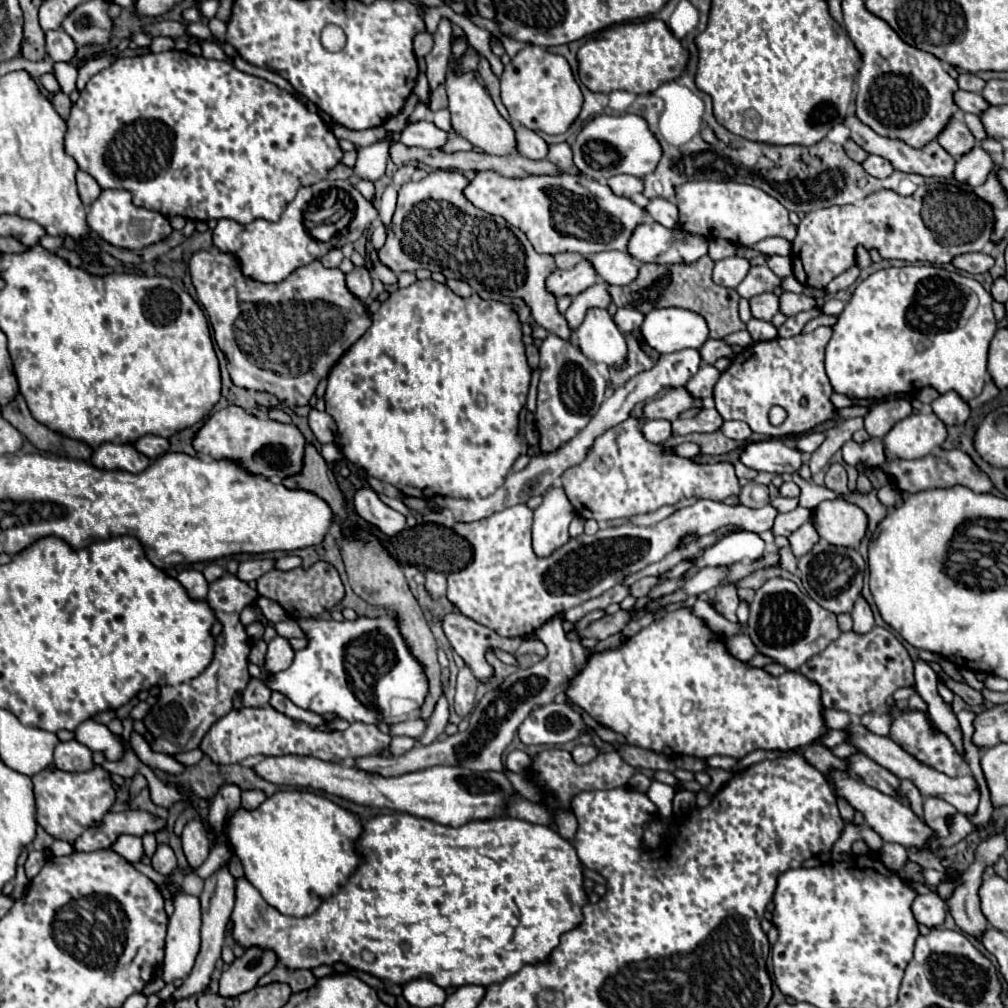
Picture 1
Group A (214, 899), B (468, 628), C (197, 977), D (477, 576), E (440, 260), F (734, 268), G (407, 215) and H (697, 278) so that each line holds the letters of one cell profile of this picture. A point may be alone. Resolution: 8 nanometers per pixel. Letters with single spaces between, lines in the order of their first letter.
A C
B
D
E G
F
H

